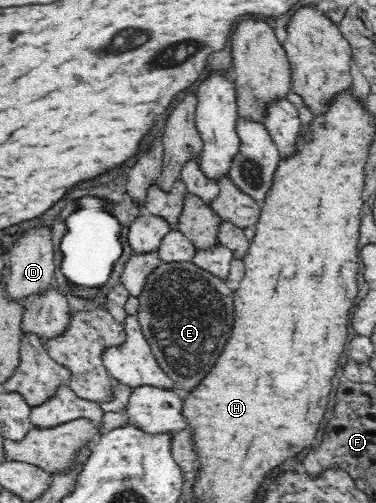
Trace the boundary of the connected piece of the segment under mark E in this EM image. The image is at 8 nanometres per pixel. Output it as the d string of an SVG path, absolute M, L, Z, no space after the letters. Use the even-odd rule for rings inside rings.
M161 261L138 300L136 317L157 362L174 382L175 389L189 393L206 379L230 339L235 317L234 286L193 262Z

